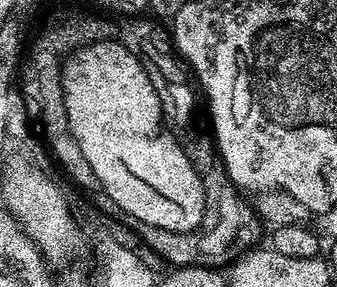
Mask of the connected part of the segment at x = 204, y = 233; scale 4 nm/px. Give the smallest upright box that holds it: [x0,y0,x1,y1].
[85,170,262,269]

